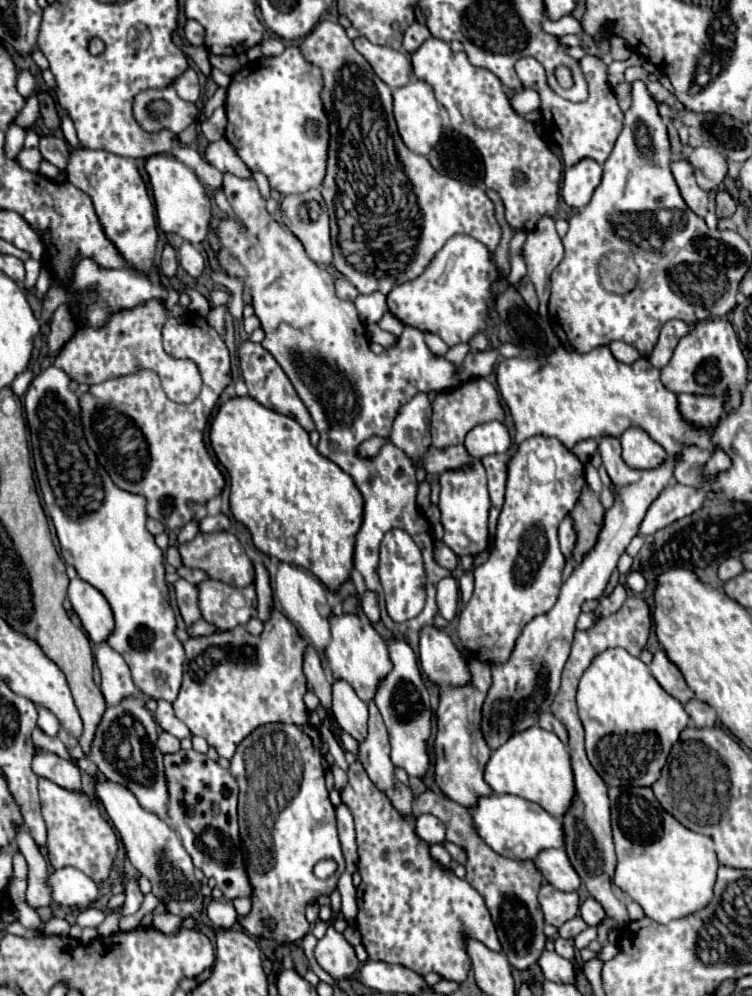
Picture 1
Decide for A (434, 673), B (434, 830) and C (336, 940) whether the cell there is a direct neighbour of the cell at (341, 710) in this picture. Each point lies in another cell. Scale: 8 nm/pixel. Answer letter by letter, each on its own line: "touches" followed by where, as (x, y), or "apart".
A: apart
B: apart
C: apart

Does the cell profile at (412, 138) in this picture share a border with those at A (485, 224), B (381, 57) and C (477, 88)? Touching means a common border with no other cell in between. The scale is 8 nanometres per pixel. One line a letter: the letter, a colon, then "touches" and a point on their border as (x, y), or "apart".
A: touches (398, 132)
B: touches (403, 85)
C: touches (432, 91)

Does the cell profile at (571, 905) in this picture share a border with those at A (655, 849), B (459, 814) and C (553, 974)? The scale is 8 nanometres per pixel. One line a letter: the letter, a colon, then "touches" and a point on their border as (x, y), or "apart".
A: apart
B: touches (539, 903)
C: apart

